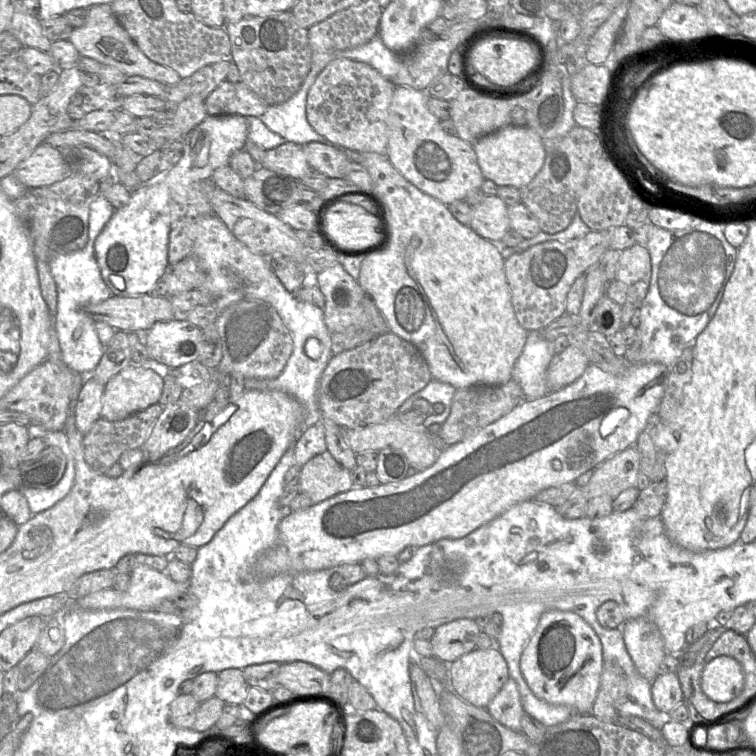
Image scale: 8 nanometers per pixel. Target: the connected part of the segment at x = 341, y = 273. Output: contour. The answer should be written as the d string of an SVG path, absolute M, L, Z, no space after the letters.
M338 263L317 274L318 287L325 296L325 324L330 333L343 333L349 327L360 327L363 332L380 336L389 332L388 324L370 296L356 279Z

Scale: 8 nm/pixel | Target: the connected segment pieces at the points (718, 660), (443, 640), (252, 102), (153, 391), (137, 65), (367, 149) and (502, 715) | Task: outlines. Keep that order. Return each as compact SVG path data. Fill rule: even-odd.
M718 656L706 663L701 676L704 694L714 702L735 699L744 688L741 664L730 656Z
M463 618L443 624L435 629L433 637L429 640L433 656L446 664L451 664L476 649L481 633L473 619Z
M221 82L205 100L210 116L242 115L260 118L268 106L246 84Z
M129 365L105 385L101 417L122 420L158 403L164 387L163 378L152 369Z
M110 5L91 6L87 23L75 28L68 40L75 46L81 57L91 58L114 67L128 77L140 76L158 81L166 86L174 85L181 80L176 71L153 62L139 49L115 17Z
M337 58L318 74L306 102L306 116L313 129L346 152L387 156L389 106L396 85L370 65Z
M509 678L487 708L490 715L505 727L520 731L525 714L516 682Z

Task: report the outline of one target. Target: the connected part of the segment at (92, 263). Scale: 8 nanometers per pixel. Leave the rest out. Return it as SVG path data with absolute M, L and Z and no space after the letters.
M99 193L91 202L88 220L88 240L84 248L53 257L50 262L51 275L57 288L56 332L63 361L67 368L81 375L90 375L98 366L104 346L100 342L95 324L86 308L101 303L112 296L105 284L95 256L94 243L115 212L115 208Z

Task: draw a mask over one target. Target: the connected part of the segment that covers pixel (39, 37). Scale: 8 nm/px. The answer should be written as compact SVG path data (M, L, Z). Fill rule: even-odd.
M14 1L14 14L8 31L13 33L23 47L45 52L49 52L51 48L52 42L43 33L40 19L26 12L21 1Z

